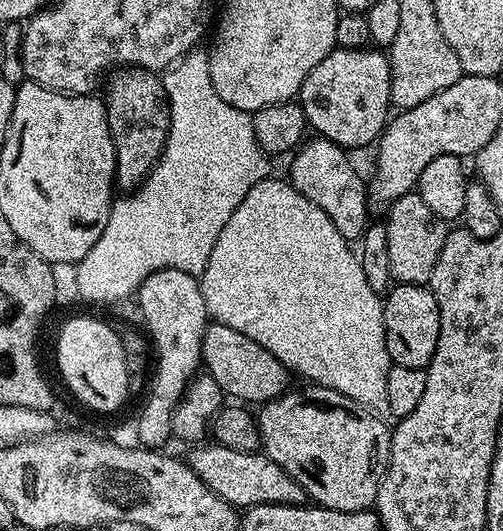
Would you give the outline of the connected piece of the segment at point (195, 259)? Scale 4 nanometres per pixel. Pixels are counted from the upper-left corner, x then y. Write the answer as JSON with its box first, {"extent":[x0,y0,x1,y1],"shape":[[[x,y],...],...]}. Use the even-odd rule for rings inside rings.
{"extent":[76,50,271,303],"shape":[[[208,50],[187,52],[164,72],[163,82],[169,98],[169,136],[164,151],[141,186],[121,197],[125,199],[116,200],[99,241],[95,241],[91,253],[76,264],[77,291],[89,303],[113,303],[128,295],[130,298],[146,277],[164,267],[179,269],[188,275],[202,275],[211,249],[215,249],[215,241],[219,233],[223,233],[223,226],[231,221],[239,201],[243,201],[259,181],[270,178],[271,159],[259,141],[255,141],[252,114],[227,105],[227,101],[215,93],[215,85],[211,85]]]}

